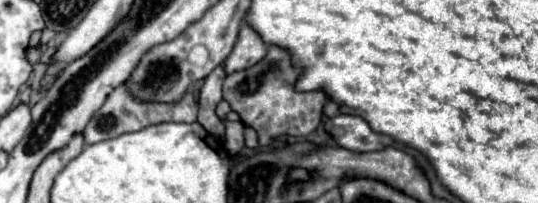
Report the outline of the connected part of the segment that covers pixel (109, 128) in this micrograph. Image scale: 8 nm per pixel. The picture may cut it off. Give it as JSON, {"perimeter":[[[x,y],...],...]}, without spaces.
{"perimeter":[[[116,87],[108,95],[104,105],[94,113],[94,117],[90,119],[90,123],[84,129],[82,137],[84,137],[84,143],[98,143],[102,139],[112,139],[112,137],[118,137],[122,133],[140,131],[140,129],[146,129],[146,127],[158,125],[158,123],[168,123],[168,121],[194,123],[196,113],[198,113],[198,105],[194,103],[192,91],[188,91],[184,95],[182,103],[176,103],[174,107],[166,107],[166,103],[134,103],[134,99],[130,99],[130,95],[126,95],[126,87]]]}

